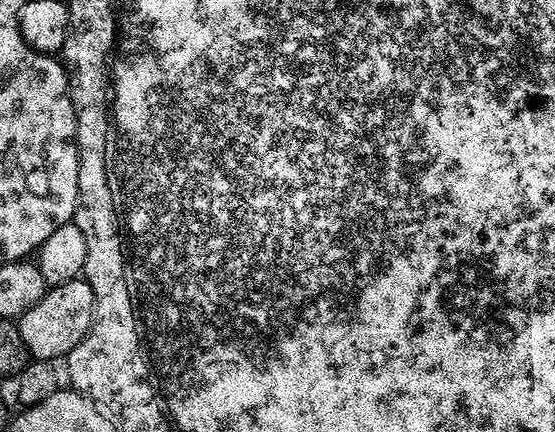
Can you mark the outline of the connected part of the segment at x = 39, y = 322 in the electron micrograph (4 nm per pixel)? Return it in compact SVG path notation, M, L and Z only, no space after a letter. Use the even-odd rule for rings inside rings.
M84 277L67 280L67 284L59 284L46 289L43 300L35 304L19 319L17 327L23 336L23 344L27 344L30 355L37 360L64 359L89 334L93 326L95 303L91 284Z

